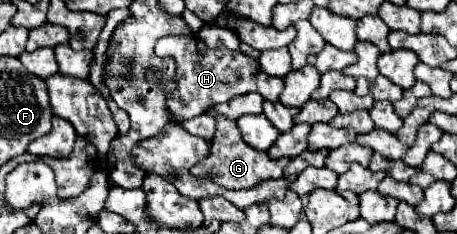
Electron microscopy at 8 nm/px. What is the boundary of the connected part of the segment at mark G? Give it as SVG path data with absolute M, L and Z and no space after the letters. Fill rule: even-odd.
M218 115L218 129L216 129L214 139L210 143L210 153L202 161L198 161L190 169L190 173L194 177L200 177L200 179L212 179L220 187L238 191L238 189L252 189L252 187L256 187L258 183L262 183L266 179L280 179L286 165L288 165L286 157L282 157L282 159L270 159L268 153L254 151L252 147L248 147L242 141L238 125L234 121Z

